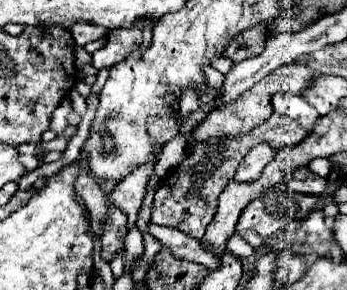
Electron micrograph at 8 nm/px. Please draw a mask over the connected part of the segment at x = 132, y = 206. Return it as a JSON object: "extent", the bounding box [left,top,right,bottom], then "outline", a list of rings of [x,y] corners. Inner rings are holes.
{"extent":[110,166,150,230],"outline":[[[140,166],[124,178],[110,194],[115,206],[127,216],[126,230],[132,230],[138,219],[142,206],[142,190],[146,190],[146,174],[150,174],[150,166]]]}

